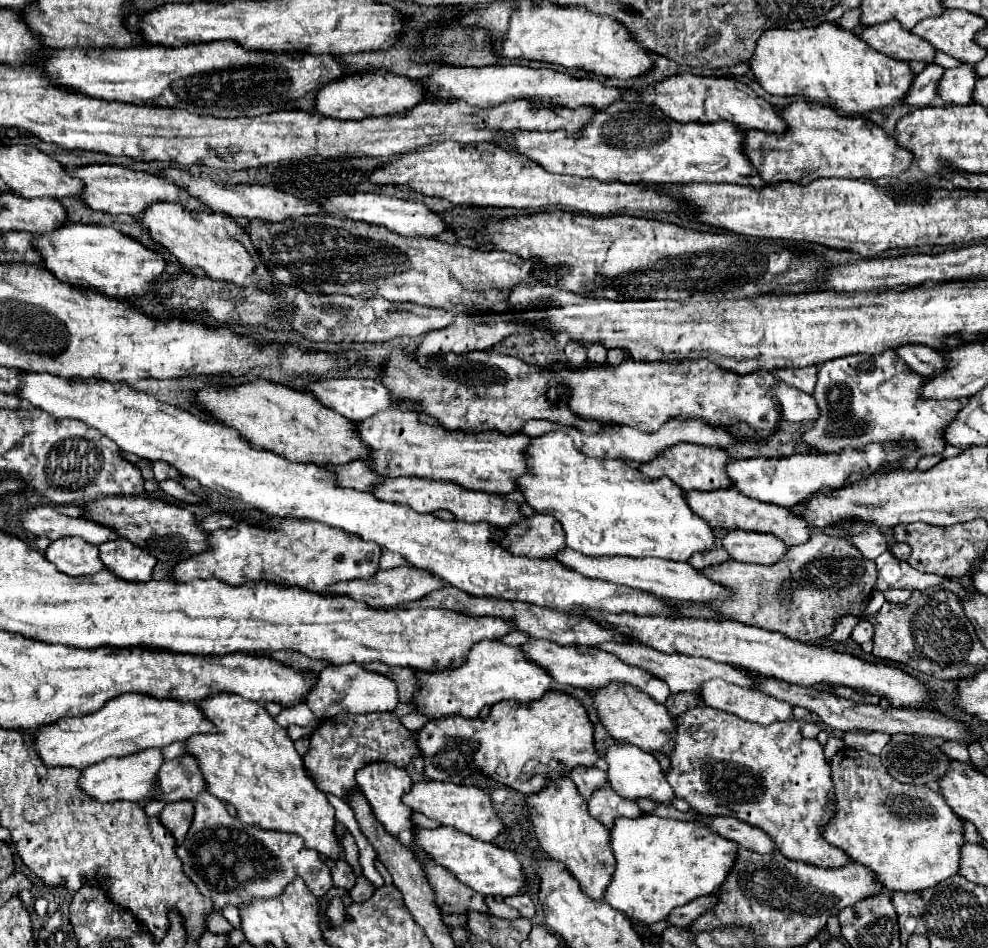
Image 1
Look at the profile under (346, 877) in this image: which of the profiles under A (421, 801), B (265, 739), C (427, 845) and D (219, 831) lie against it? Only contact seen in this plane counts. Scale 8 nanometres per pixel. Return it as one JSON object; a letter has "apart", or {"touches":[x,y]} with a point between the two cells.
{"A":"apart","B":{"touches":[332,857]},"C":"apart","D":{"touches":[329,870]}}

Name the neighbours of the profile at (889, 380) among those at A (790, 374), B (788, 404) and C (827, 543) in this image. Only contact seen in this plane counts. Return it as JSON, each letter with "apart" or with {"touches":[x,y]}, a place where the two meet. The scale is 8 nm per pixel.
{"A":{"touches":[816,379]},"B":{"touches":[818,407]},"C":"apart"}

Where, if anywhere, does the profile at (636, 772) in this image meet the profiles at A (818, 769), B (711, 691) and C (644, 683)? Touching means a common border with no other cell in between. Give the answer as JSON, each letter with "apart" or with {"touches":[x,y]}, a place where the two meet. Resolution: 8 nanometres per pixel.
{"A":{"touches":[669,783]},"B":"apart","C":"apart"}

